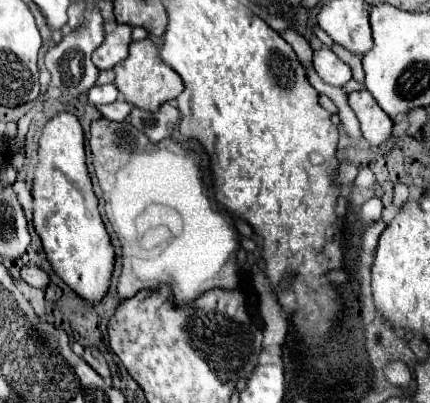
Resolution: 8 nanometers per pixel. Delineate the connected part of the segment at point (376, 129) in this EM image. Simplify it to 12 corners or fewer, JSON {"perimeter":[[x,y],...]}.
{"perimeter":[[368,90],[348,94],[364,138],[382,148],[394,122]]}

